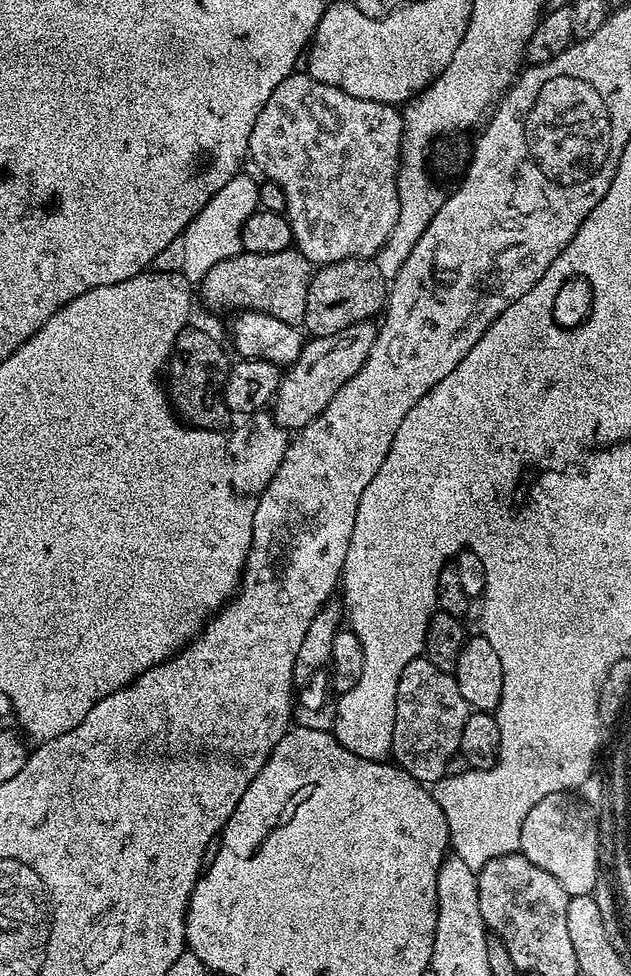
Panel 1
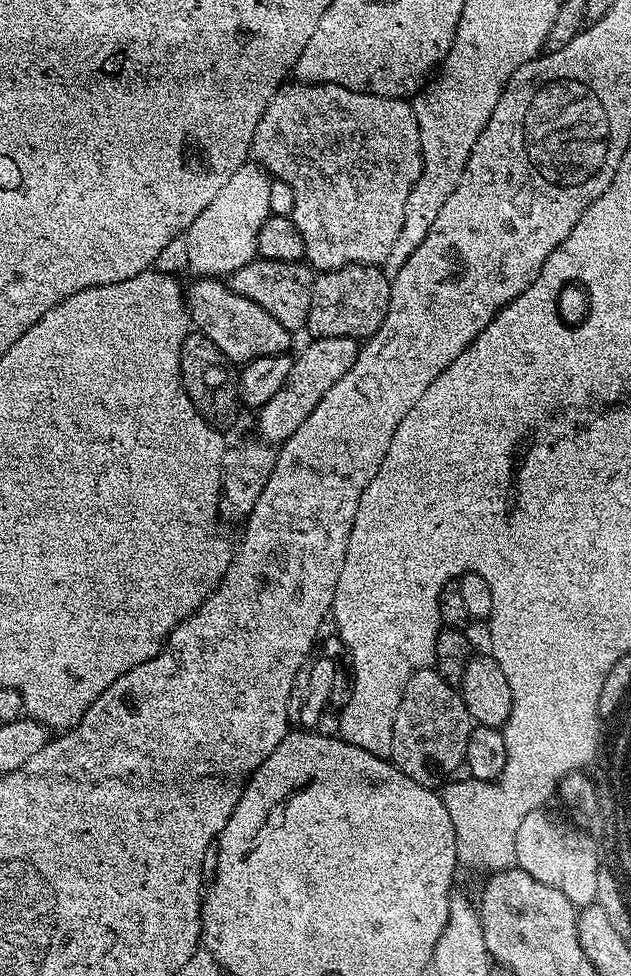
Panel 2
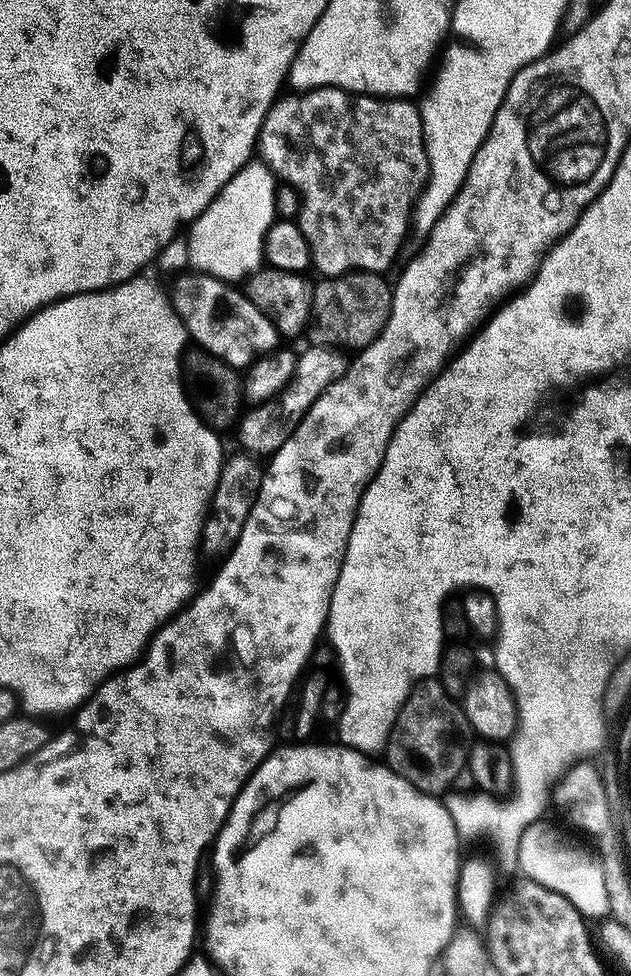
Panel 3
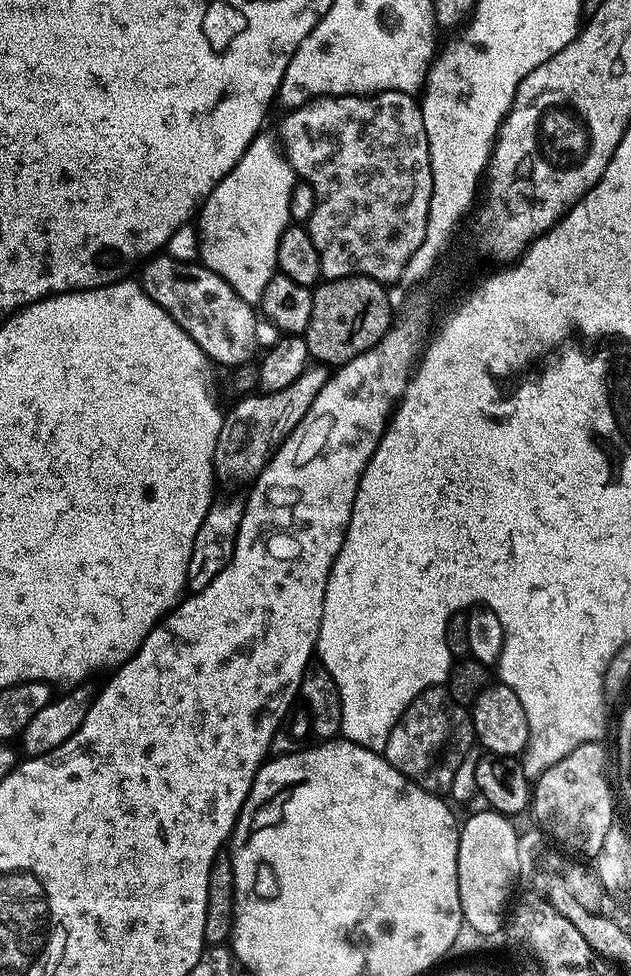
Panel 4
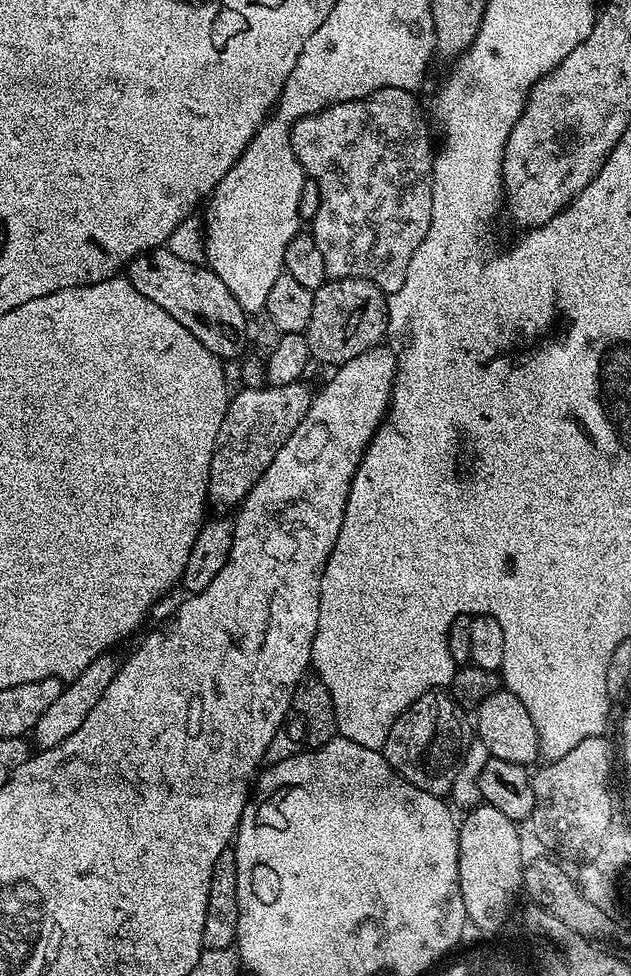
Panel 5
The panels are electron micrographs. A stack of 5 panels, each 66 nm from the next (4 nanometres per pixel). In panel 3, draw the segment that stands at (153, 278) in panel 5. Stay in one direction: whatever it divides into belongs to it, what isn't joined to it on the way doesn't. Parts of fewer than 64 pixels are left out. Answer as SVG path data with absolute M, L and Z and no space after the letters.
M187 271L173 282L170 299L193 345L237 370L247 369L252 361L277 347L278 333L272 320L266 318L266 314L262 314L262 310L258 310L241 289L240 292L236 289L239 287L205 272Z

